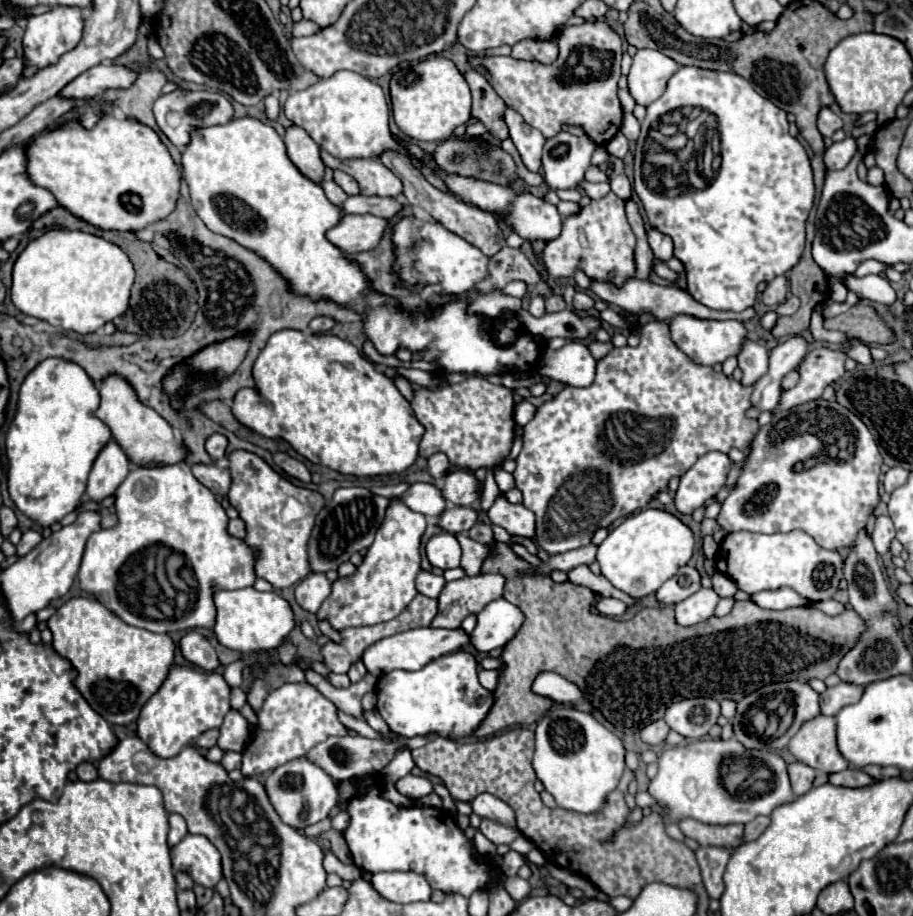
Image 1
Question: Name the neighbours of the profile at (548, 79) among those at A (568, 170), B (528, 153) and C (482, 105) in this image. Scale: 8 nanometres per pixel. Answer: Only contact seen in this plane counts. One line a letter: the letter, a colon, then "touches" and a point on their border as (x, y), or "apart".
A: touches (591, 139)
B: touches (525, 121)
C: touches (497, 93)

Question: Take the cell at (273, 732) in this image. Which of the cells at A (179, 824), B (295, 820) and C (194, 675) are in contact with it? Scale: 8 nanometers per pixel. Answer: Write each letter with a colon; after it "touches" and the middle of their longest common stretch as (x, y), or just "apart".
A: apart
B: touches (284, 764)
C: apart

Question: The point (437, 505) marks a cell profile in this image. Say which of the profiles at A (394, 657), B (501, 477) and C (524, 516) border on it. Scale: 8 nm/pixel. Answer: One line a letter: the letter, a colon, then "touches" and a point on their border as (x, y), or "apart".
A: apart
B: apart
C: apart

